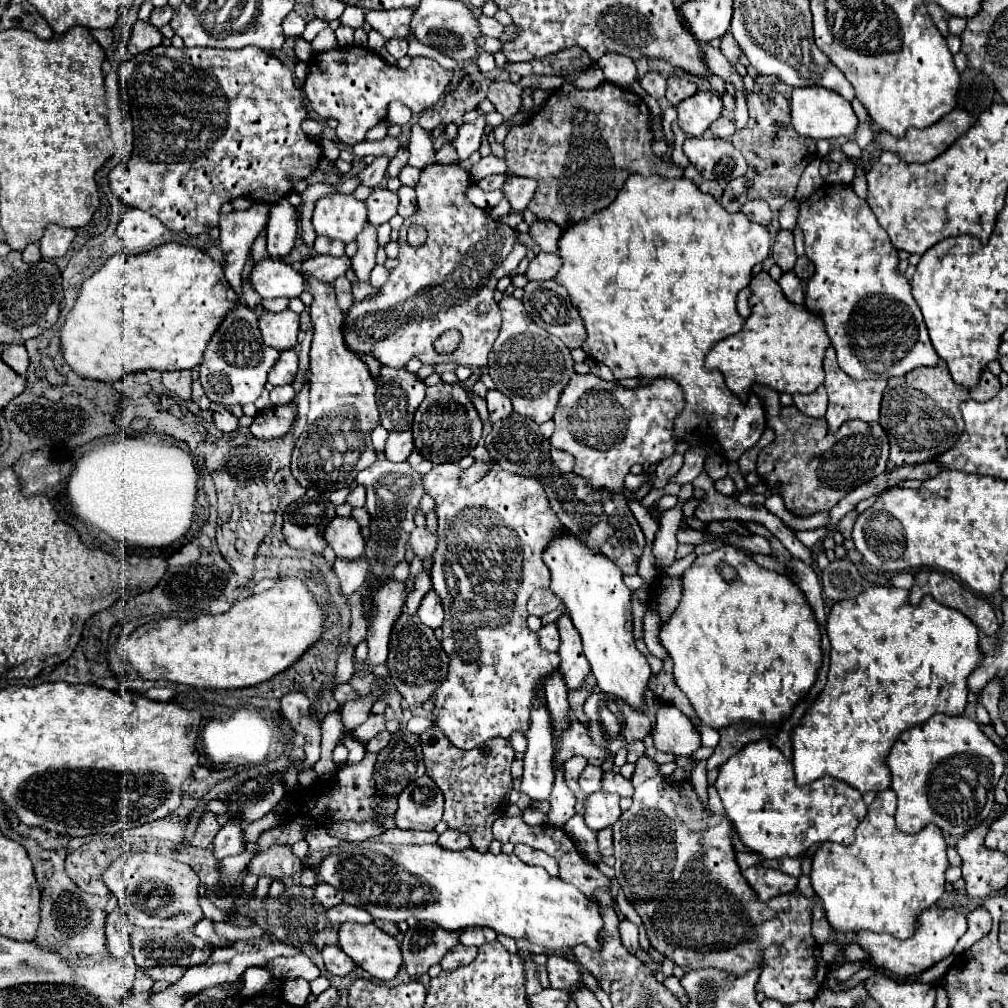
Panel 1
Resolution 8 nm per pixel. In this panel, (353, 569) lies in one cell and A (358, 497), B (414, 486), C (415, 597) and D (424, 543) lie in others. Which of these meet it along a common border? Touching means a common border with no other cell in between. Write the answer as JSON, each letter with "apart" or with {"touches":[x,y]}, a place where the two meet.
{"A":"apart","B":{"touches":[368,568]},"C":"apart","D":"apart"}

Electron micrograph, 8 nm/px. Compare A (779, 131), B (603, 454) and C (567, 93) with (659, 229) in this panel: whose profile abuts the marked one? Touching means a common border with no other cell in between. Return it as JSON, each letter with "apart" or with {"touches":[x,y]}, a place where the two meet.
{"A":{"touches":[726,209]},"B":{"touches":[681,396]},"C":{"touches":[619,193]}}

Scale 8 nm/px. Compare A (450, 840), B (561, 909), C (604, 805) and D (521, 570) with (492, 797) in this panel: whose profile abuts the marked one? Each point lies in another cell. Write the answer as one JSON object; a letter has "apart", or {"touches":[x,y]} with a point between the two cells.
{"A":{"touches":[464,833]},"B":{"touches":[478,850]},"C":"apart","D":{"touches":[459,747]}}

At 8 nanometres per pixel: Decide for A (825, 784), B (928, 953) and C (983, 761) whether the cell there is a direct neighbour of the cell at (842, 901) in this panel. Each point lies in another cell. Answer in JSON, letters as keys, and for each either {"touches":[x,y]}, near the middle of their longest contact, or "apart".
{"A":{"touches":[854,834]},"B":{"touches":[894,936]},"C":{"touches":[900,829]}}

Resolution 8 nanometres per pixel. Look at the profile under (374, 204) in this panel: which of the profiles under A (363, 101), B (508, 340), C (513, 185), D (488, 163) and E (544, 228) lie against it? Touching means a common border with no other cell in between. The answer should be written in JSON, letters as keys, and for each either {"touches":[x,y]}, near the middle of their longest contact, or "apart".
{"A":"apart","B":"apart","C":"apart","D":"apart","E":"apart"}

